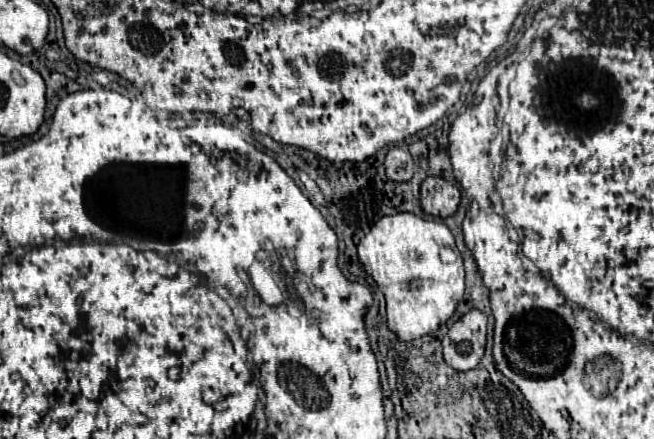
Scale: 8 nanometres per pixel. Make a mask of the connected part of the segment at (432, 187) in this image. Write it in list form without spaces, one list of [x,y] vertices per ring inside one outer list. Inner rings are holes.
[[[426,178],[420,186],[420,206],[426,214],[448,218],[458,210],[460,190],[444,178]]]

